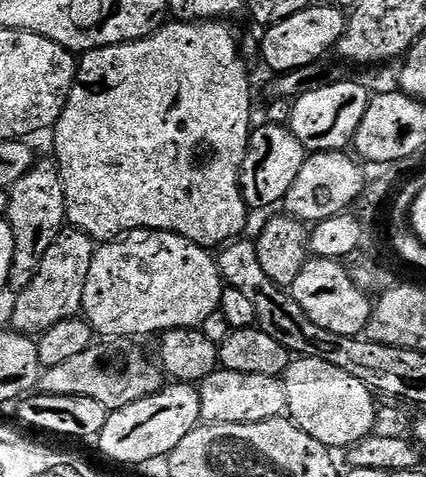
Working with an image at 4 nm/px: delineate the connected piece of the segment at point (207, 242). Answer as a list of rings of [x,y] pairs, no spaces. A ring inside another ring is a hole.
[[[177,21],[161,25],[157,33],[150,34],[149,37],[143,37],[140,41],[127,41],[121,45],[111,45],[110,47],[102,47],[101,49],[92,49],[89,53],[83,54],[79,58],[76,66],[76,82],[72,85],[72,90],[68,96],[66,107],[62,111],[62,115],[56,120],[54,126],[54,134],[56,133],[56,155],[54,161],[58,166],[61,175],[61,181],[65,187],[65,211],[67,213],[67,224],[74,229],[80,229],[88,237],[97,243],[107,243],[117,240],[126,233],[132,232],[133,229],[157,229],[158,231],[166,231],[167,233],[177,233],[186,239],[190,239],[195,245],[201,245],[204,249],[215,250],[215,245],[219,247],[227,246],[229,243],[237,240],[241,236],[240,233],[248,225],[248,213],[250,207],[244,201],[244,193],[242,192],[242,182],[240,180],[240,168],[244,166],[244,160],[248,154],[248,139],[252,136],[254,128],[254,120],[252,121],[252,85],[248,82],[248,69],[245,58],[242,56],[241,46],[238,44],[238,37],[232,34],[231,24],[219,21]]]

